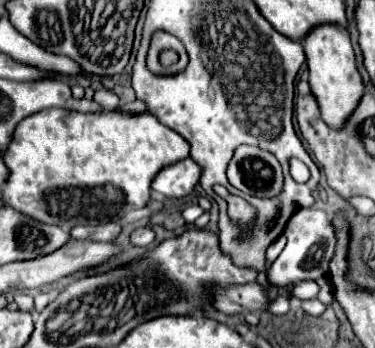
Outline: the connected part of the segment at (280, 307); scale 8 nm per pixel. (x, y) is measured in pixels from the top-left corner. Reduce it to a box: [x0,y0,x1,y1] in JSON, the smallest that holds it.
[268,293,290,315]

